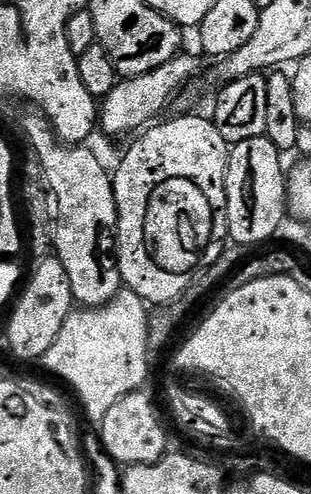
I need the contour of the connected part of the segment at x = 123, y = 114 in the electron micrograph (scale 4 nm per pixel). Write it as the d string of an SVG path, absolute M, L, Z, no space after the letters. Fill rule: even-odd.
M181 53L166 61L166 65L158 65L158 69L150 73L142 73L133 79L121 78L115 89L99 104L99 130L104 130L108 135L128 135L131 131L139 132L147 128L163 116L160 114L167 109L168 102L187 85L188 79L194 78L199 71L199 61L192 55Z

